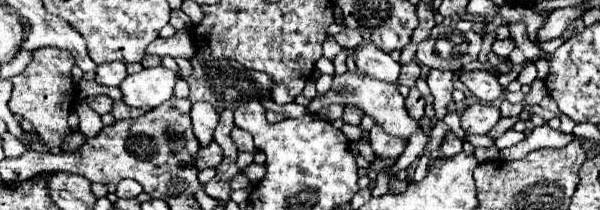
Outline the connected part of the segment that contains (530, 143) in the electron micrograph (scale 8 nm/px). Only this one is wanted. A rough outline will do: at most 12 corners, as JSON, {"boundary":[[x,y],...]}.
{"boundary":[[535,127],[521,143],[501,151],[503,161],[521,159],[535,149],[581,141],[551,127]]}

